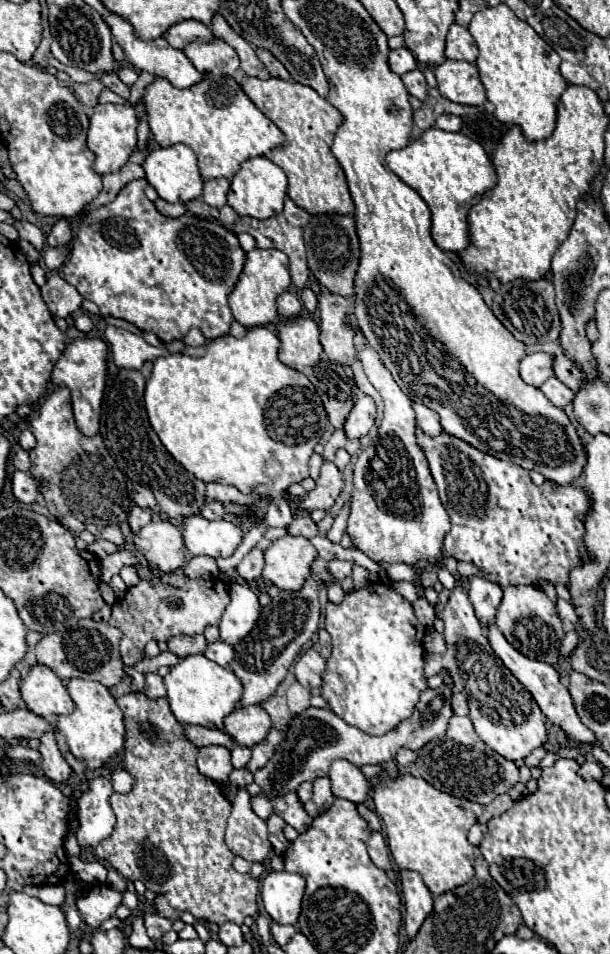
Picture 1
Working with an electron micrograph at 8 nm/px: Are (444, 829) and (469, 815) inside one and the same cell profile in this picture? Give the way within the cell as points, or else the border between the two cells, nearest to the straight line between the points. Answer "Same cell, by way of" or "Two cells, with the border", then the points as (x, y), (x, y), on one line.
Same cell, by way of (458, 821)

